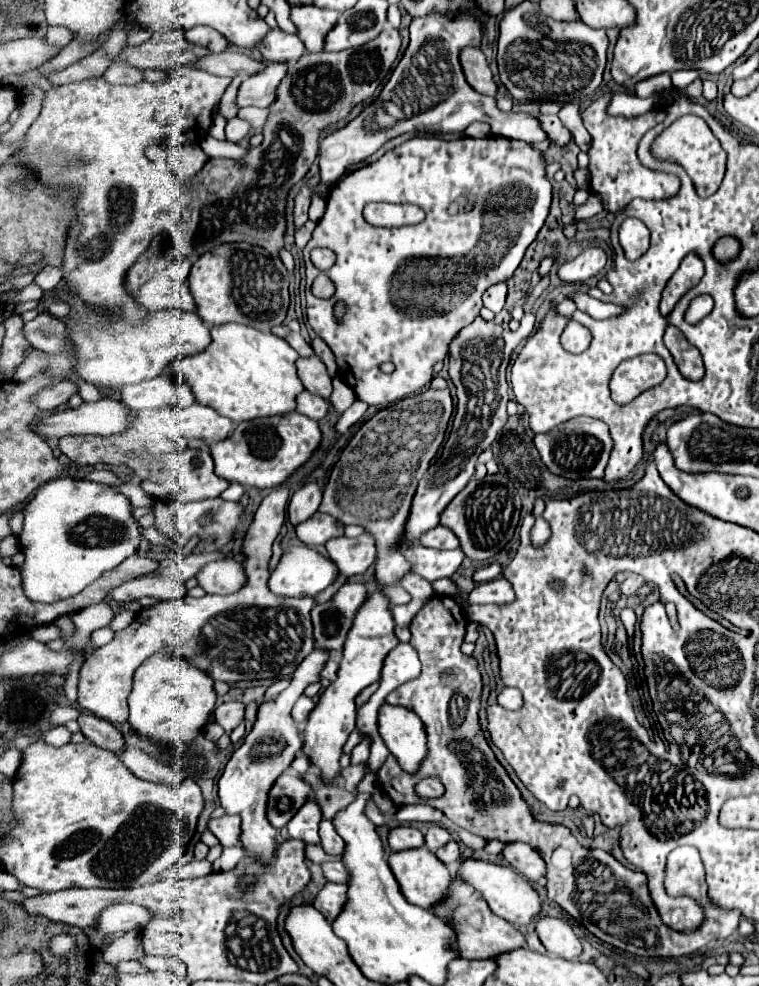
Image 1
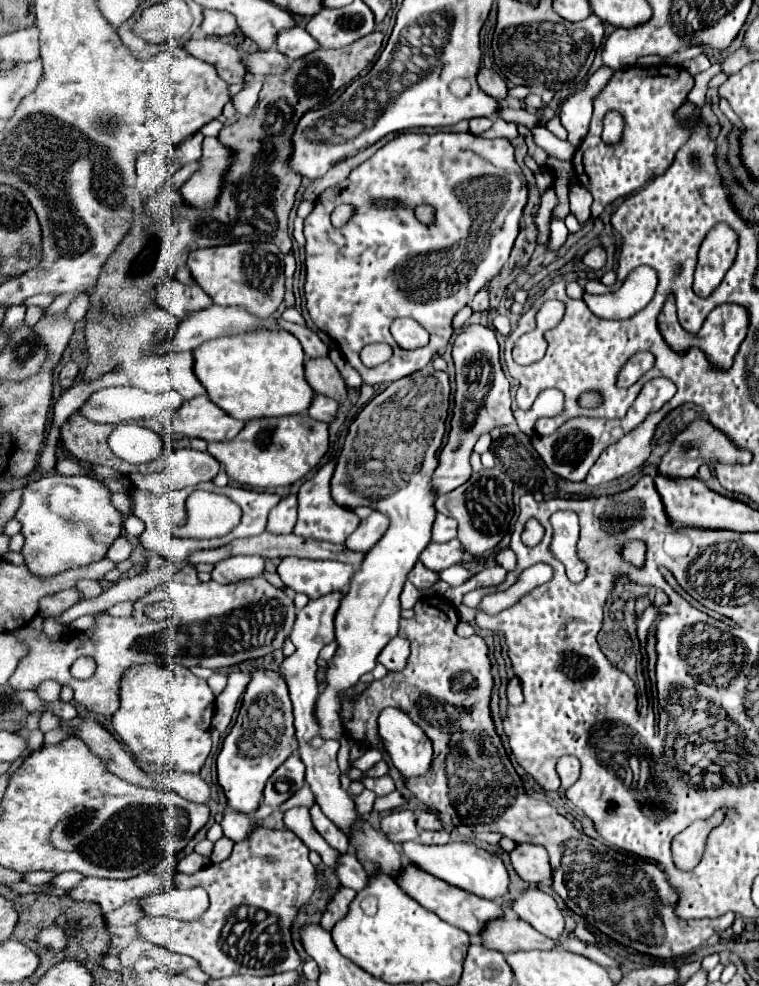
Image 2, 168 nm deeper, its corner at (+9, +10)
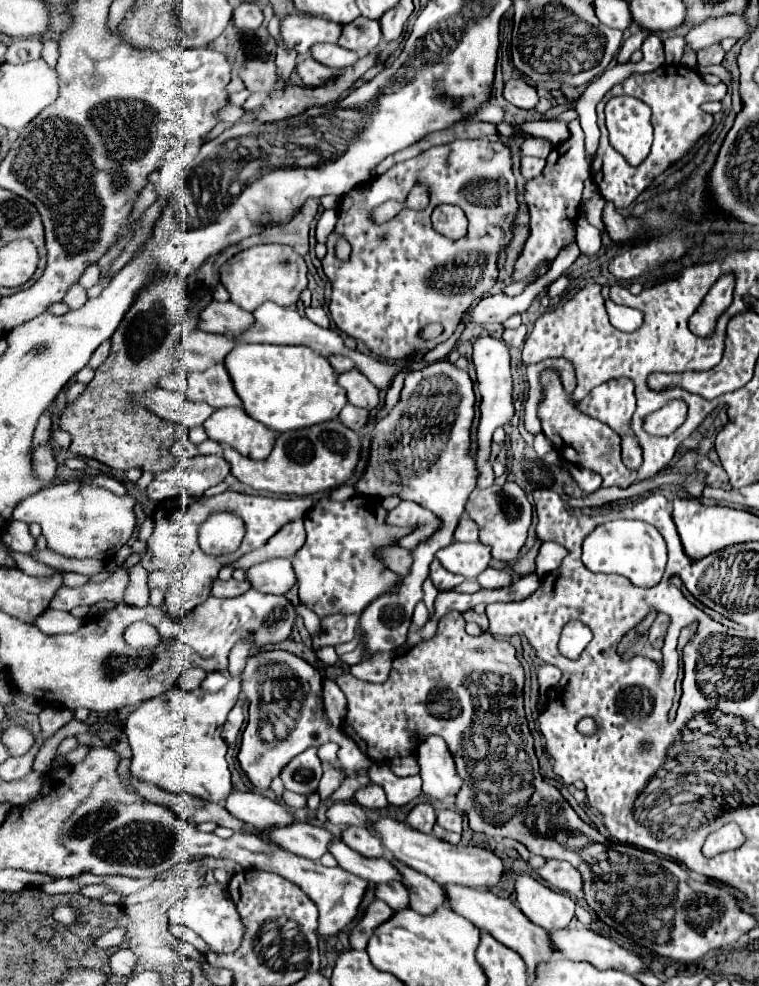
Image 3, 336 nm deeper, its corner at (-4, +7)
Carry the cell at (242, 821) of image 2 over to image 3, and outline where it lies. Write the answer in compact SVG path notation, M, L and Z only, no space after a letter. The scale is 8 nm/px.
M293 823L283 825L281 829L271 827L265 831L269 833L269 841L273 841L277 847L313 861L319 861L319 857L327 853L327 843L333 839L331 833L309 823Z

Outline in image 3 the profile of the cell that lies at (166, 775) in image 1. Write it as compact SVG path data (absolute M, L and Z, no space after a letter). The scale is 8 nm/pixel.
M233 791L229 801L223 805L233 817L245 821L251 827L269 827L269 825L287 825L293 817L287 813L285 805L275 799L269 799L261 793L241 793Z

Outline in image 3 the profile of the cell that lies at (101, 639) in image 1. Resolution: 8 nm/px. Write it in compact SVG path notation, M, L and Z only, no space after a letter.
M47 609L41 617L35 619L33 625L37 625L43 633L55 635L55 633L73 633L73 631L77 631L83 623L85 623L85 619L77 619L77 617L73 617L71 613Z

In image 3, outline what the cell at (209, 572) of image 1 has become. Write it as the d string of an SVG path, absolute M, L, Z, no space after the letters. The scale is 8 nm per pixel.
M269 559L245 571L245 581L261 593L285 595L295 585L295 573L289 559Z

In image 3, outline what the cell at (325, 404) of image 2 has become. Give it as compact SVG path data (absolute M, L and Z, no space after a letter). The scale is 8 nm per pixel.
M345 405L345 409L341 409L339 417L337 417L345 427L357 431L359 427L363 427L367 421L369 421L369 411L367 409L359 409L359 407L353 407L353 405Z

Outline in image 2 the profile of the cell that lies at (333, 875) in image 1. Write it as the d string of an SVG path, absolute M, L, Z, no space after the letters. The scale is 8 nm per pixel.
M342 854L340 856L340 870L336 870L342 886L352 888L356 892L364 890L368 886L368 874L366 870L360 866L360 862L356 862L354 854Z

